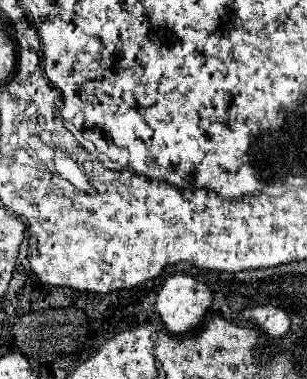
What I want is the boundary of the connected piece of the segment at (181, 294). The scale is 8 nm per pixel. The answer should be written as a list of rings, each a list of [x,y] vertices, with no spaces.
[[[175,273],[165,279],[157,295],[157,313],[171,333],[187,333],[197,327],[213,297],[205,283],[189,273]]]

